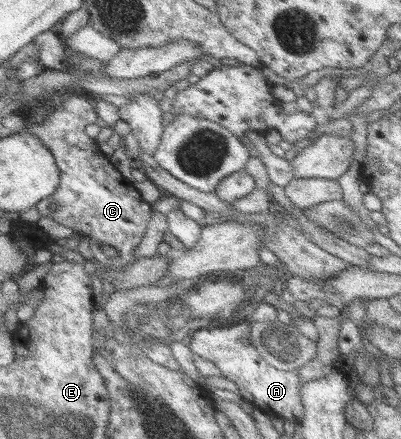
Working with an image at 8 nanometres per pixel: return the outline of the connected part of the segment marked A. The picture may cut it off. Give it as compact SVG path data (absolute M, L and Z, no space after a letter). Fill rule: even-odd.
M247 321L235 324L232 327L208 327L197 329L190 334L187 343L189 350L198 357L213 363L224 379L234 383L238 389L238 397L243 401L251 403L262 412L276 415L282 419L289 419L294 422L301 419L303 409L299 398L299 387L305 381L320 379L330 372L347 372L344 366L338 363L339 358L330 365L322 365L315 357L304 365L292 371L272 369L255 350L249 338L249 323Z

